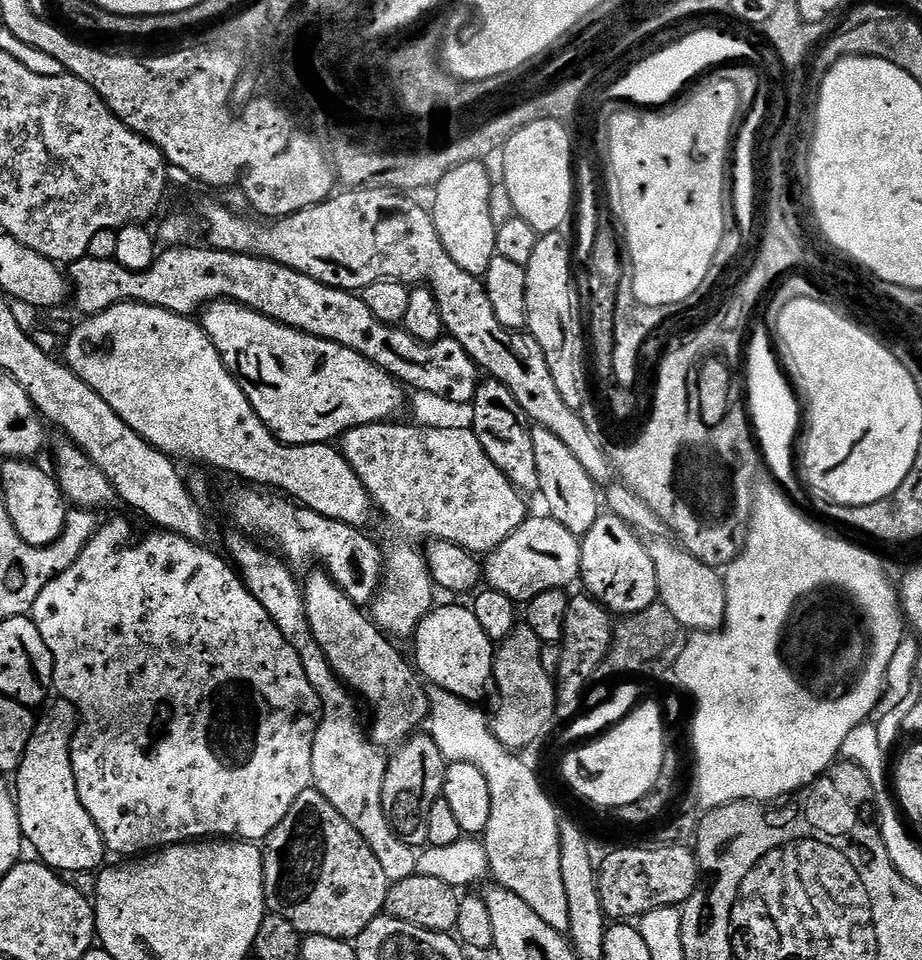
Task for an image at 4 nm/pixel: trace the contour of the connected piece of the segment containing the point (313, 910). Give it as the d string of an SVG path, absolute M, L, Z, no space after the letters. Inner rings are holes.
M310 786L302 794L298 794L298 798L294 798L294 806L290 806L290 814L286 814L286 818L282 818L282 822L278 822L276 829L268 835L262 851L264 853L264 902L267 911L271 915L286 918L286 922L291 922L304 936L325 936L352 942L362 934L362 930L366 930L366 926L370 926L370 922L374 922L376 916L383 913L390 881L386 878L386 870L382 870L382 862L374 858L374 850L370 850L362 834L358 834L358 830L354 830L354 826L350 826L350 822L346 822L346 818L342 818L342 814L338 814L338 810L334 810L334 806L330 806L330 802L326 802L326 798L322 798L322 794L315 788Z

